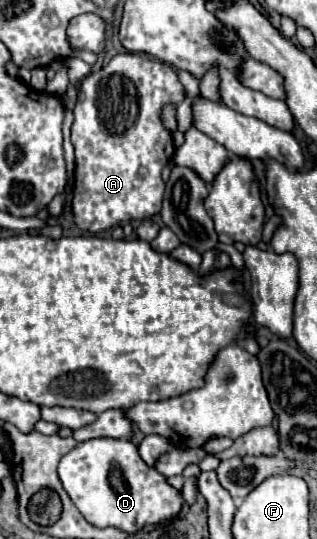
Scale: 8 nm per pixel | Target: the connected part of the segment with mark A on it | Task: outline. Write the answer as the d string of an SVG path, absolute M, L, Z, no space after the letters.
M123 53L123 55L115 55L103 69L87 75L83 81L81 81L81 87L79 87L79 99L77 99L77 105L75 105L75 123L71 127L71 141L75 145L75 185L73 185L73 223L81 229L81 231L89 231L89 233L95 233L95 231L107 231L115 225L119 225L121 221L133 221L133 219L147 219L147 217L153 217L161 211L161 201L163 201L163 191L165 191L165 183L161 179L161 171L163 167L173 159L175 155L175 145L173 145L173 137L171 137L171 131L167 127L163 127L161 123L161 107L165 103L181 103L185 99L185 89L183 85L179 83L177 79L177 73L171 65L167 63L161 63L157 59L149 59L149 57L141 57L141 55L135 55L135 53Z

